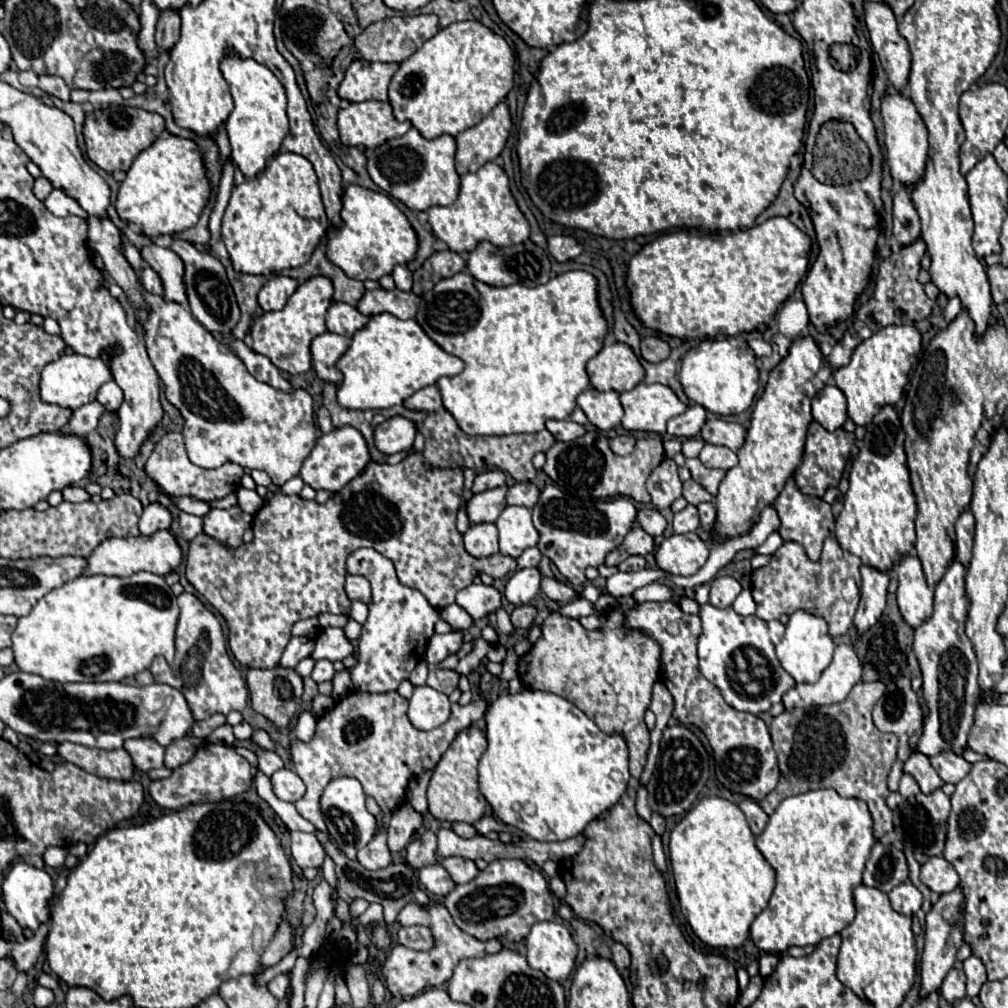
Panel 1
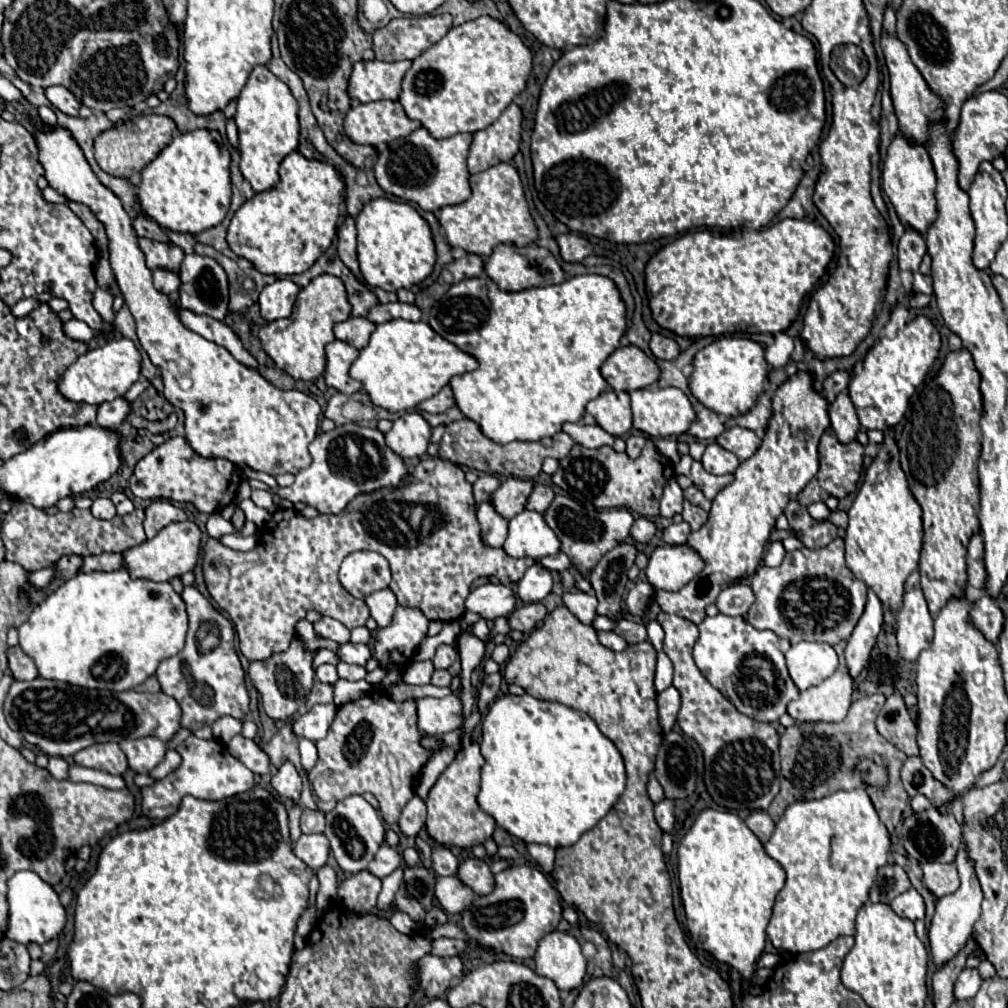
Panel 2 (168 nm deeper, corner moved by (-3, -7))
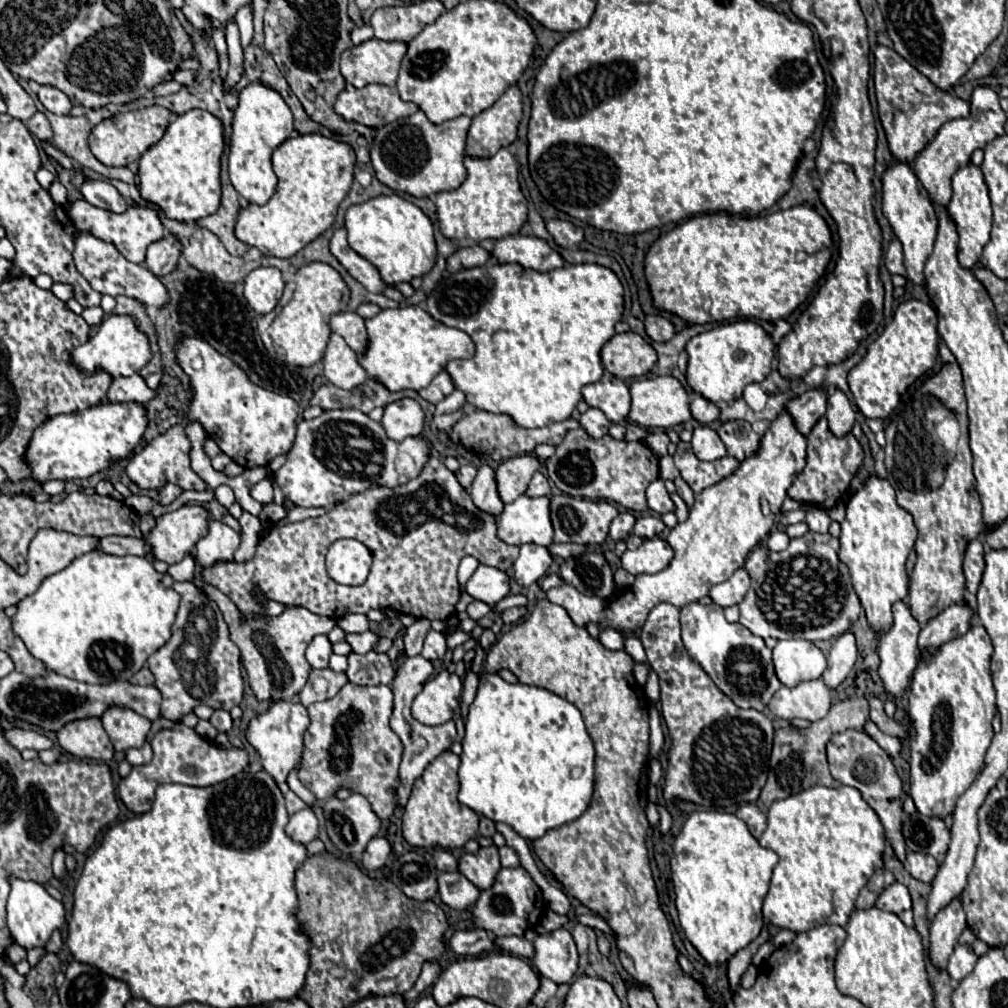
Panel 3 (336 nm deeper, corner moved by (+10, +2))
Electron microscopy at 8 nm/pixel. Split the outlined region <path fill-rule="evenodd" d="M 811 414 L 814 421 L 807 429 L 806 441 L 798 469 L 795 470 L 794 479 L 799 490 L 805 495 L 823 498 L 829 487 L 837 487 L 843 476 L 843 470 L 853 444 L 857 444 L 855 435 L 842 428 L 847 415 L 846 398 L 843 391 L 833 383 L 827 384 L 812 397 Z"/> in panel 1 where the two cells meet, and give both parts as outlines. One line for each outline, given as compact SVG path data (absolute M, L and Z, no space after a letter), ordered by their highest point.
M833 383L822 387L821 391L812 397L811 409L813 419L827 431L842 428L848 418L845 395Z
M812 421L807 429L806 441L798 469L795 470L794 479L799 490L805 495L823 498L829 487L837 487L843 476L843 470L853 444L857 444L852 432L839 428L836 431L827 431L817 421Z

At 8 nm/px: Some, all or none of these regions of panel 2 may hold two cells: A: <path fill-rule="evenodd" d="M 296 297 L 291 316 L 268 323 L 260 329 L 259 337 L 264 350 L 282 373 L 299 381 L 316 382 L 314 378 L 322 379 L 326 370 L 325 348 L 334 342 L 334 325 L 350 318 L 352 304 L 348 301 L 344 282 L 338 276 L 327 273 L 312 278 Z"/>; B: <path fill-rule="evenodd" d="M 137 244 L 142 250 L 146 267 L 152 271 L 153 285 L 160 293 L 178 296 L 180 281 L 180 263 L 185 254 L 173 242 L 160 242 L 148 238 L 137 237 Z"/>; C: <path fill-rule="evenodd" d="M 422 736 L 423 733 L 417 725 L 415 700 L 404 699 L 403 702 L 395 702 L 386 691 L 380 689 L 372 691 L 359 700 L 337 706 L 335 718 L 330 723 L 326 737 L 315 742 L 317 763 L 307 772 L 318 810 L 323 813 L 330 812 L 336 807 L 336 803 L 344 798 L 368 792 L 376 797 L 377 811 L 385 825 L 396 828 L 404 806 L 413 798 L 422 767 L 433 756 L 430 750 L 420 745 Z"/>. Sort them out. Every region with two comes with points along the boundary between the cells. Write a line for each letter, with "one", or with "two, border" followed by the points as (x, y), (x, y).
A: one
B: two, border (152, 271), (156, 267), (178, 271)
C: one

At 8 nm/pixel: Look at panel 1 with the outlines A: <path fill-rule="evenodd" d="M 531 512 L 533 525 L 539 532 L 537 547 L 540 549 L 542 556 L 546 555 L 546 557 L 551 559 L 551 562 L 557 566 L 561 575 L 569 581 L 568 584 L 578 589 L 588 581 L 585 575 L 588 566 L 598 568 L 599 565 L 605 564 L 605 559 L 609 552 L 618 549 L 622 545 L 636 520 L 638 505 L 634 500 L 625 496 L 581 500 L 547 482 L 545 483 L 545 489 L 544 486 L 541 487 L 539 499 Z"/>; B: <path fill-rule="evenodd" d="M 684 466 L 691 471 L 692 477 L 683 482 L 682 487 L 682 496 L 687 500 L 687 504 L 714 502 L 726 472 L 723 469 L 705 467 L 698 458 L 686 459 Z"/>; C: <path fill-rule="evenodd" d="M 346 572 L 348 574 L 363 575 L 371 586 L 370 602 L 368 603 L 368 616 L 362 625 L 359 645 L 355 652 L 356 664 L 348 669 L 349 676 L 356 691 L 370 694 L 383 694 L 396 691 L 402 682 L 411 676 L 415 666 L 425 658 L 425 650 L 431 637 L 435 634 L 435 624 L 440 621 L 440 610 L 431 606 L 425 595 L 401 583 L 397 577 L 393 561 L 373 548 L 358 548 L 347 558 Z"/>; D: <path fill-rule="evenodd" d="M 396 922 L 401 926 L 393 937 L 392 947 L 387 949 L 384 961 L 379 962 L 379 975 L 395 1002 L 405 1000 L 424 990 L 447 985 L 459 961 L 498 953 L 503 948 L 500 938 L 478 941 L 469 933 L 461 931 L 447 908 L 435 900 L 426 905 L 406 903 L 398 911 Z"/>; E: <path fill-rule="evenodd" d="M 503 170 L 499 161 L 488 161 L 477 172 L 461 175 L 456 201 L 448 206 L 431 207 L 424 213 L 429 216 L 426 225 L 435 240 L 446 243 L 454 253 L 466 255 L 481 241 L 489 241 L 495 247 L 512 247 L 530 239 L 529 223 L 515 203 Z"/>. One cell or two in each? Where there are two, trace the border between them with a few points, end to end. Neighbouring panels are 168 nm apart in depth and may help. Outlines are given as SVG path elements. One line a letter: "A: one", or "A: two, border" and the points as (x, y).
A: one
B: two, border (691, 478), (696, 480), (714, 497)
C: one
D: two, border (401, 926), (424, 926), (432, 935), (432, 945), (426, 950), (417, 950), (394, 944)
E: one

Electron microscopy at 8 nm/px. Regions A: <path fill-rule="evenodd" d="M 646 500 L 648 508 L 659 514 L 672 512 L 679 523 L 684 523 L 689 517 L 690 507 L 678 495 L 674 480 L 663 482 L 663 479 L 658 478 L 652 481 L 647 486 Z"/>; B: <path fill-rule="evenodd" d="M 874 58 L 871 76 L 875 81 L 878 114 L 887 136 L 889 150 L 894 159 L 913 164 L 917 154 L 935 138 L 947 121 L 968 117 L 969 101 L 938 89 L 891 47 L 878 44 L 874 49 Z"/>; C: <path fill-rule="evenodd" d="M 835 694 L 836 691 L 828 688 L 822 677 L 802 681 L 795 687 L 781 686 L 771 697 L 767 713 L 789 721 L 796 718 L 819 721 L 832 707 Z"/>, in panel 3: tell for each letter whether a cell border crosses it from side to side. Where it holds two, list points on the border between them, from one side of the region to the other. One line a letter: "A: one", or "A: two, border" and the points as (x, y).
A: two, border (666, 482), (666, 491), (673, 503), (672, 512)
B: one
C: one

